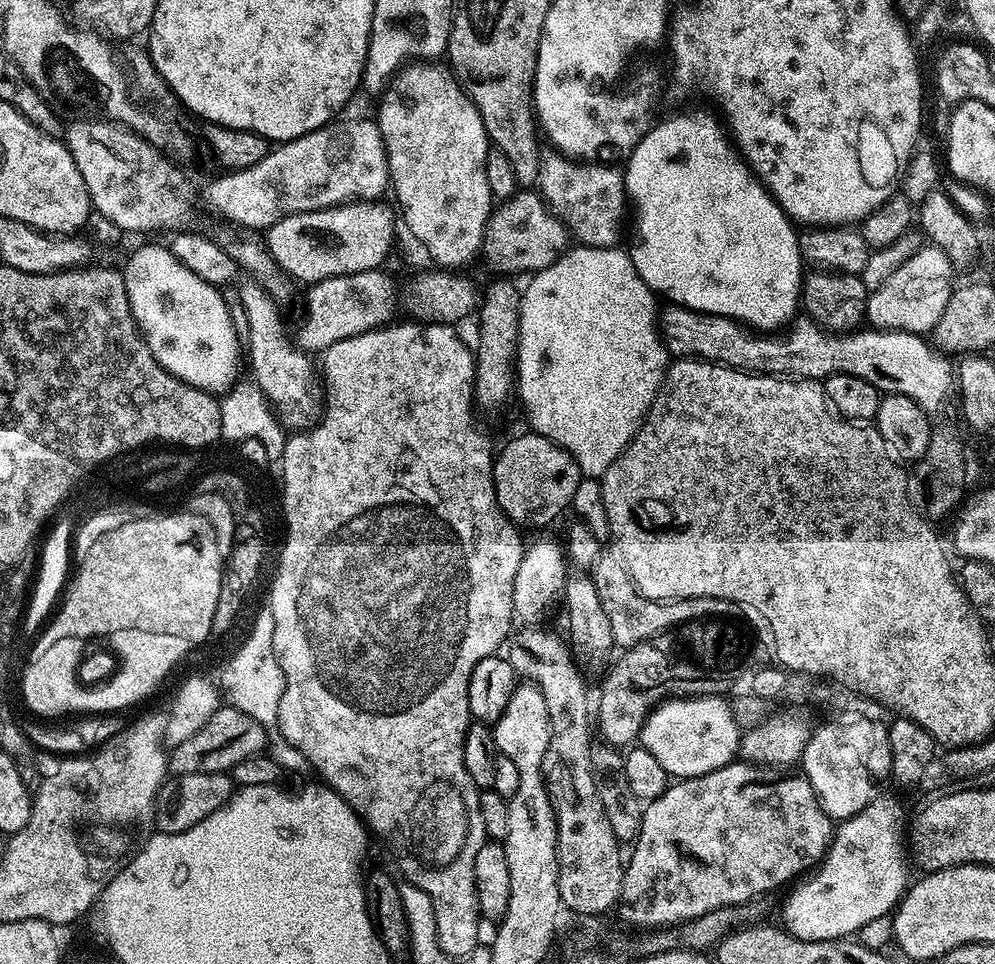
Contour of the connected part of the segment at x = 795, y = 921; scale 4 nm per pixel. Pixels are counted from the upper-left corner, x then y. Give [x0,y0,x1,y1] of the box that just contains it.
[783,798,906,940]

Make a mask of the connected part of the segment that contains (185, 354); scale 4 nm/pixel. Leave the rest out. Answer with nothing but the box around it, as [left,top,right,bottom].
[122,244,242,394]

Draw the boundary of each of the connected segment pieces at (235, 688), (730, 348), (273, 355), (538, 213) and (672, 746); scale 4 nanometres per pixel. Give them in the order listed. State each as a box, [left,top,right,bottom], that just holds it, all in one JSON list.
[[218,615,307,769],[658,306,954,414],[240,282,326,432],[482,190,569,274],[638,696,742,778]]

